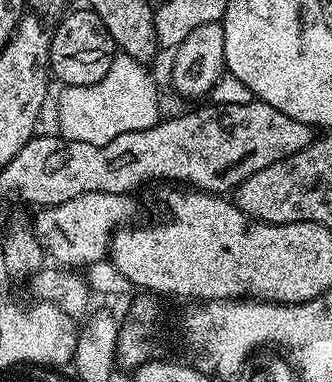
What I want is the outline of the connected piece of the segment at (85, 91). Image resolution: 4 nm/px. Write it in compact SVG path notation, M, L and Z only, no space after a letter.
M116 52L109 69L92 85L64 85L59 93L58 136L66 141L84 141L104 145L117 135L145 131L161 119L159 93L155 81L147 74L148 66L129 55Z

